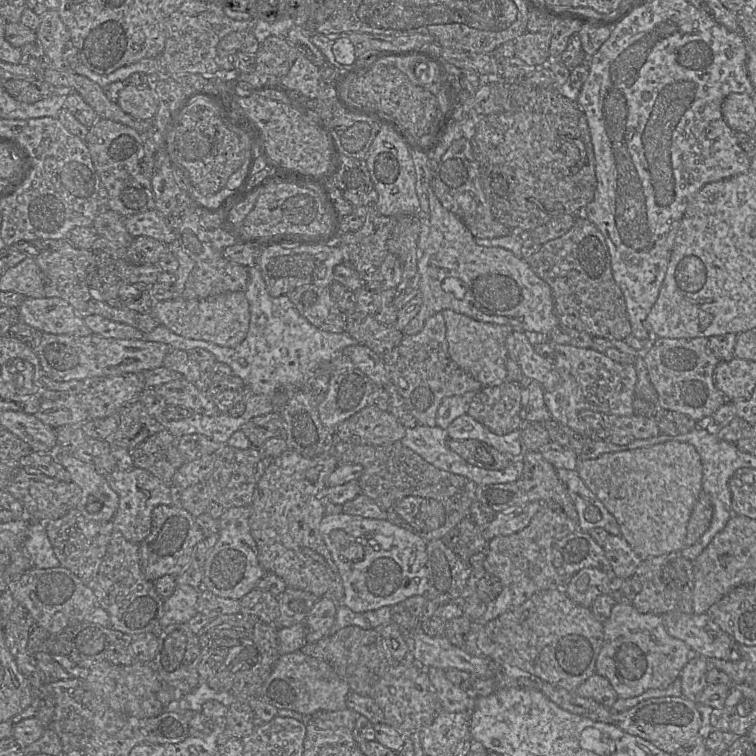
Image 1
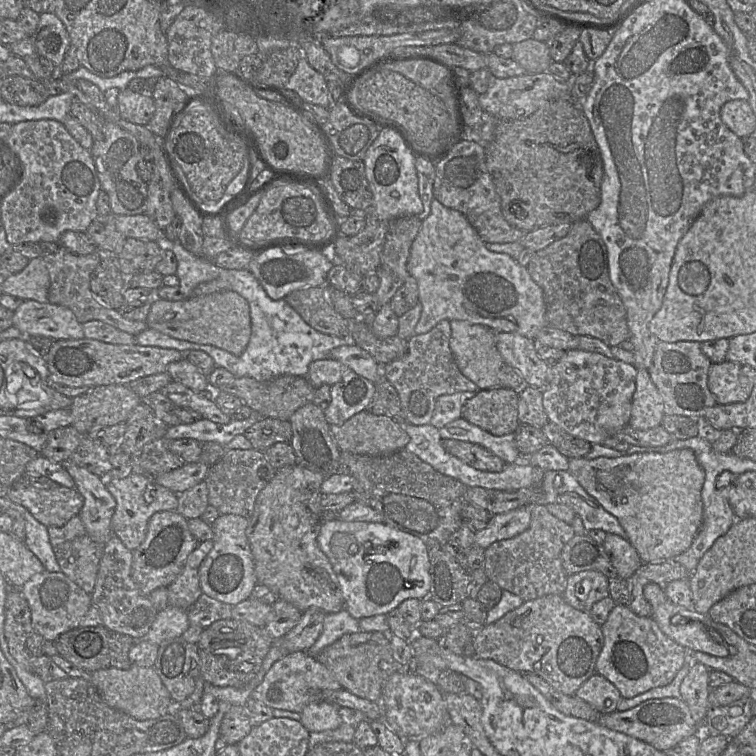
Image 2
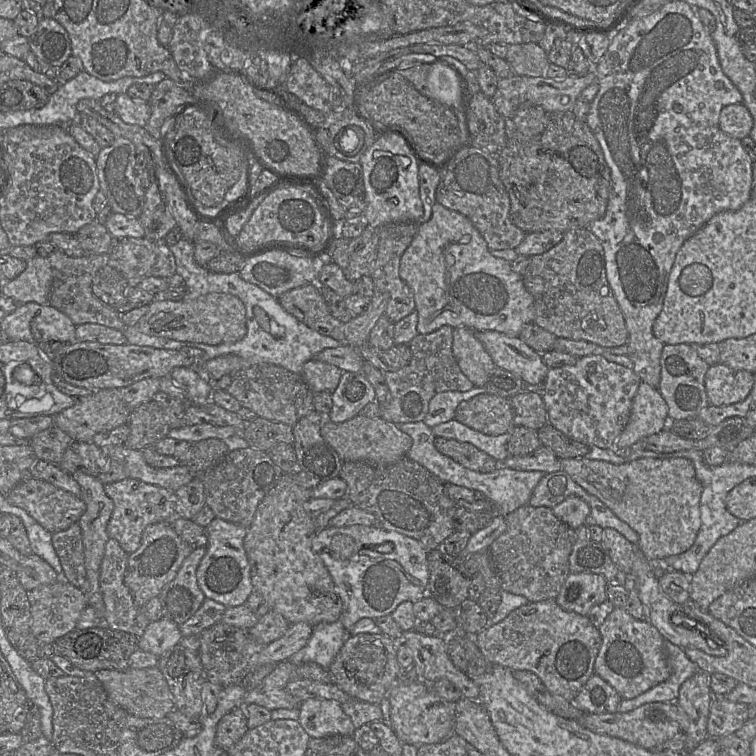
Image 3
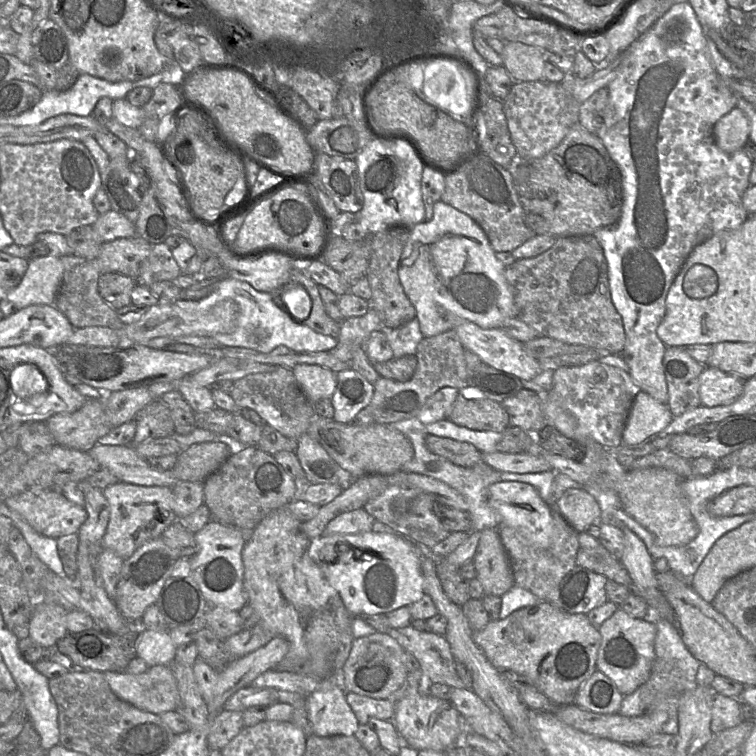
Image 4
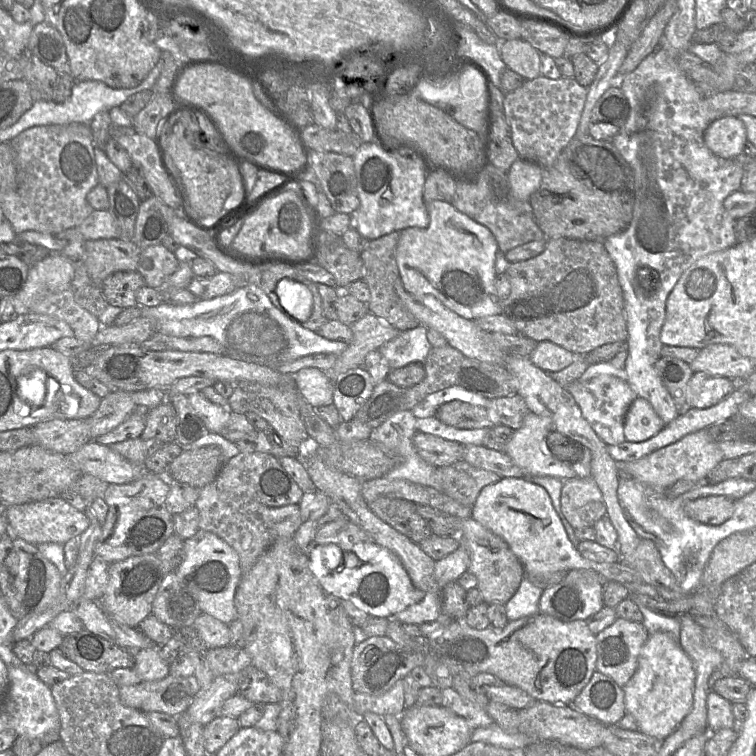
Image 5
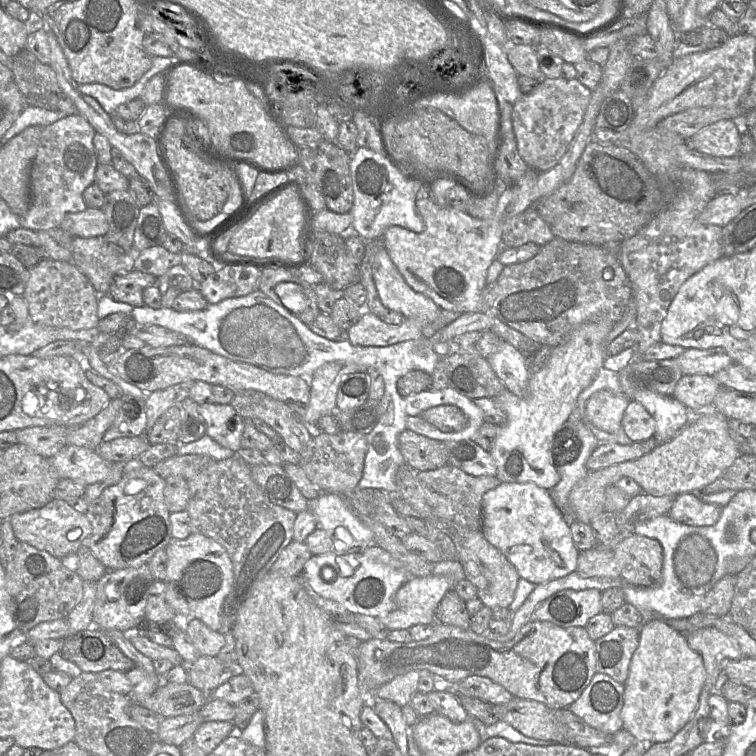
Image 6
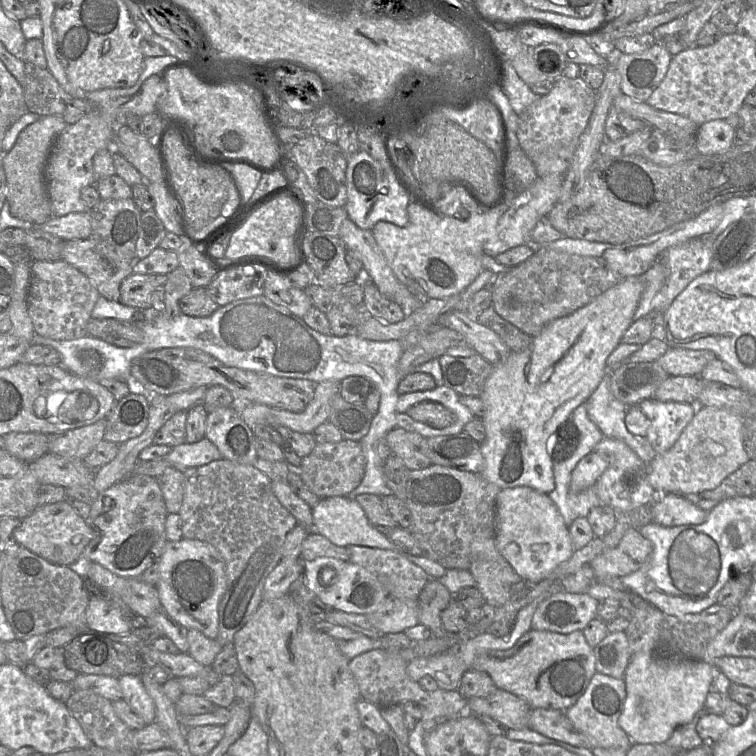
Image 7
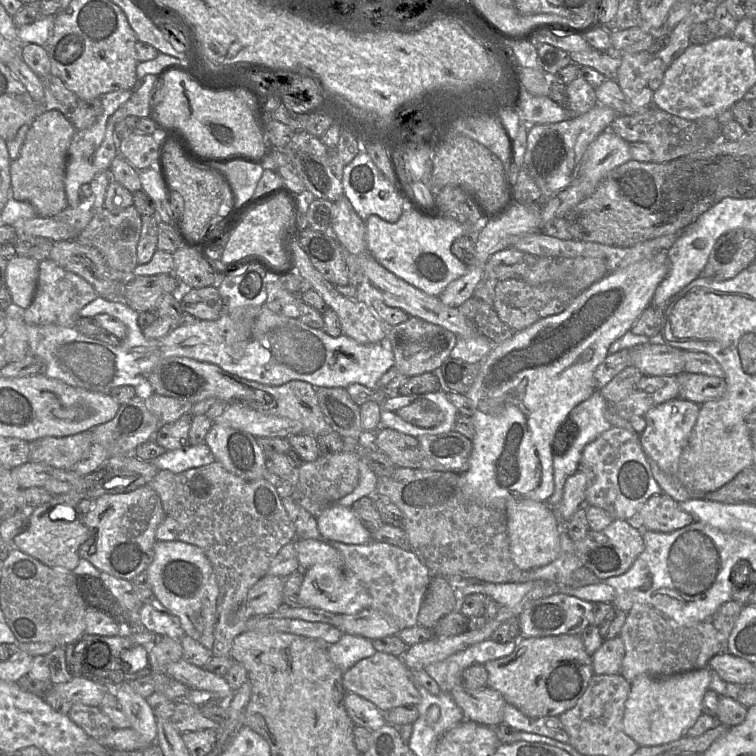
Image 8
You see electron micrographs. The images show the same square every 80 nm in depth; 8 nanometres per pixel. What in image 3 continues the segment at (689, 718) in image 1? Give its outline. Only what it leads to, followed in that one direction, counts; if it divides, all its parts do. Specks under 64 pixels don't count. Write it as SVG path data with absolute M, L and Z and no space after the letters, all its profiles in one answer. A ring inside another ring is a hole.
M676 702L647 703L627 713L584 713L577 721L592 732L619 738L648 750L681 732L680 710Z

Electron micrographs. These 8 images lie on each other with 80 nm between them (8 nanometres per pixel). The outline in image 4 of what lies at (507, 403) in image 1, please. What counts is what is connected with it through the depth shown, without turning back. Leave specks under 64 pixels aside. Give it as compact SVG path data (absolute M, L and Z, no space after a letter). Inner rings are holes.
M462 396L452 403L446 419L476 431L503 432L509 427L509 416L501 402L489 398L467 400Z

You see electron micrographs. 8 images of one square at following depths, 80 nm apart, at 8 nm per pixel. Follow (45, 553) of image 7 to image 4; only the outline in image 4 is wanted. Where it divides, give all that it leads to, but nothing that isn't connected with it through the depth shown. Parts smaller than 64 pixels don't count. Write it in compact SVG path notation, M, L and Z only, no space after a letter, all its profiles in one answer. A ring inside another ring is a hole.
M30 489L6 499L5 503L11 510L20 514L36 532L54 539L78 533L87 519L87 511L84 507L69 501L55 489Z

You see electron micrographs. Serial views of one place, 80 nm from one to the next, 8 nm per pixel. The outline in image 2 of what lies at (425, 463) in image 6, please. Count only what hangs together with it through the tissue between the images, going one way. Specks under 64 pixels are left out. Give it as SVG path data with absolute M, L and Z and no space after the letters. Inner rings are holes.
M442 439L443 448L451 455L478 470L500 472L506 463L483 446L455 439Z

